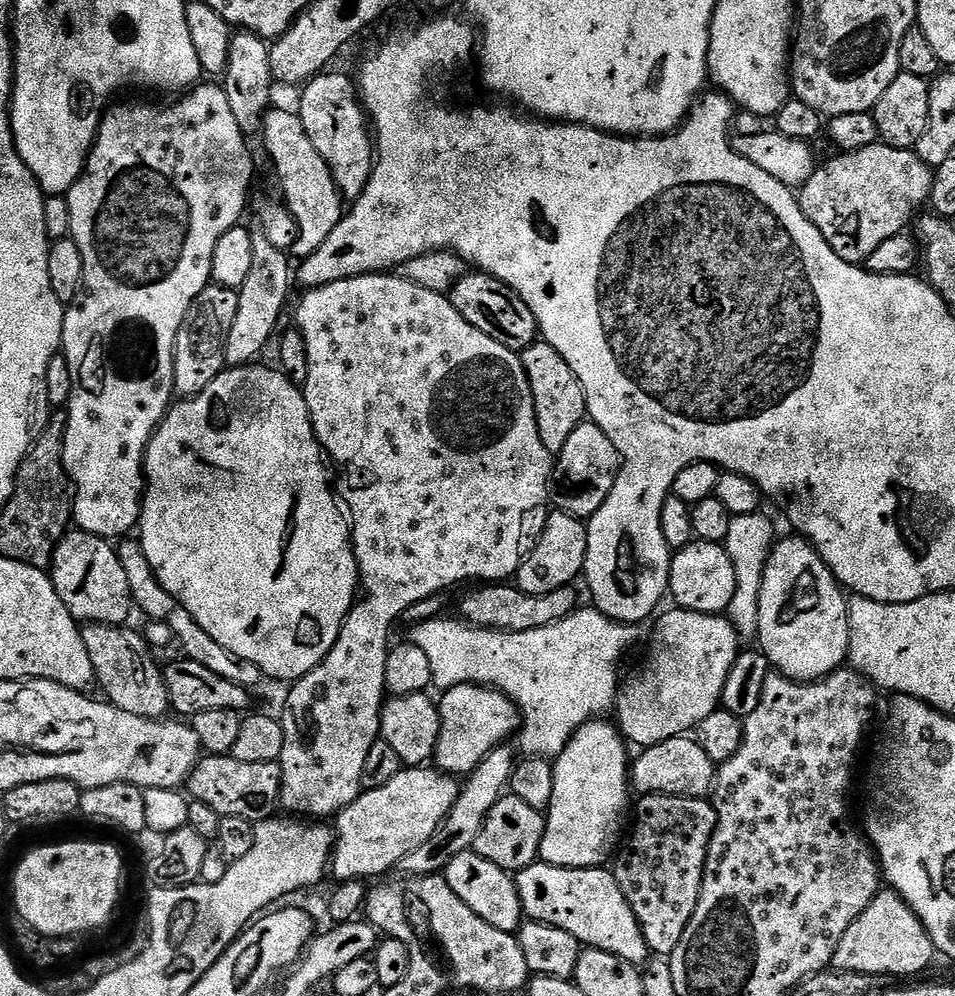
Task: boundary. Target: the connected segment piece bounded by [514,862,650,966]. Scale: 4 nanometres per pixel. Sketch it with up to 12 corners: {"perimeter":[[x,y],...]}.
{"perimeter":[[537,862],[514,879],[528,920],[637,966],[642,926],[607,867]]}

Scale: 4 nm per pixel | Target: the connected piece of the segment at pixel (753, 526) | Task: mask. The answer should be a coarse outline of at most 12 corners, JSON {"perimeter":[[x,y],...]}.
{"perimeter":[[765,514],[733,516],[724,543],[736,576],[726,614],[757,637],[758,598],[776,541]]}

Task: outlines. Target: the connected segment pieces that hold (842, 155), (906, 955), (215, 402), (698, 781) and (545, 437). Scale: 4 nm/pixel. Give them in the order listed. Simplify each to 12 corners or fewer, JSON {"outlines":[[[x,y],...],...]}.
{"outlines":[[[877,142],[823,161],[800,209],[863,265],[931,201],[933,168]],[[881,890],[842,934],[833,969],[916,976],[937,959],[897,892]],[[225,367],[144,455],[138,539],[295,682],[358,599],[303,391]],[[691,735],[630,764],[637,793],[704,798],[717,765]],[[549,344],[522,359],[542,446],[559,454],[585,423],[578,374]]]}

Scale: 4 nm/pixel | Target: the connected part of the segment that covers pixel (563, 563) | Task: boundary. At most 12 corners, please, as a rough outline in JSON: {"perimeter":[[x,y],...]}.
{"perimeter":[[548,512],[544,533],[514,577],[526,594],[575,585],[588,526]]}

